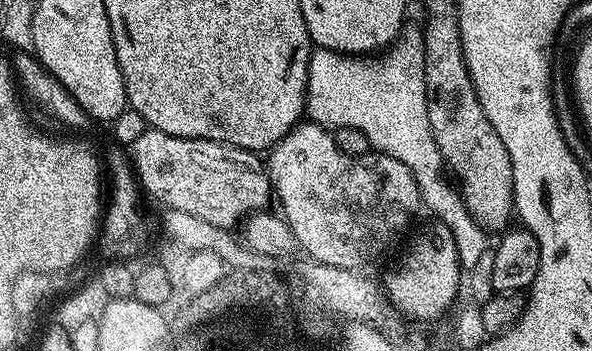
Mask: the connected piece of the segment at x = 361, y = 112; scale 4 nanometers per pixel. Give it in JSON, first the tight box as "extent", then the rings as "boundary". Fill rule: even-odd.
{"extent":[306,25,489,272],"boundary":[[[403,25],[402,30],[393,43],[385,50],[373,56],[355,56],[341,54],[323,46],[314,46],[308,60],[308,84],[306,85],[306,114],[309,121],[317,126],[324,126],[331,131],[359,130],[373,149],[380,154],[387,154],[400,164],[404,164],[412,172],[416,184],[422,193],[422,206],[435,214],[437,221],[445,229],[452,232],[458,249],[458,259],[463,271],[470,272],[473,266],[478,266],[488,258],[489,242],[487,231],[478,226],[466,208],[466,202],[461,193],[446,180],[444,163],[440,156],[440,148],[436,148],[436,140],[432,140],[432,124],[428,124],[428,100],[424,88],[424,36],[423,27]]]}

